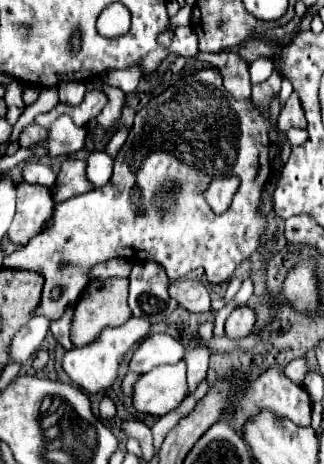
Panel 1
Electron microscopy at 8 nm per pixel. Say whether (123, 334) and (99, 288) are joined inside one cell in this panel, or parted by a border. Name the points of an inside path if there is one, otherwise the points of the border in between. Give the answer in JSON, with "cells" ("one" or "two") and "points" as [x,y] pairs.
{"cells":"two","points":[[73,347],[81,347],[91,343],[106,327],[123,325],[133,316]]}

